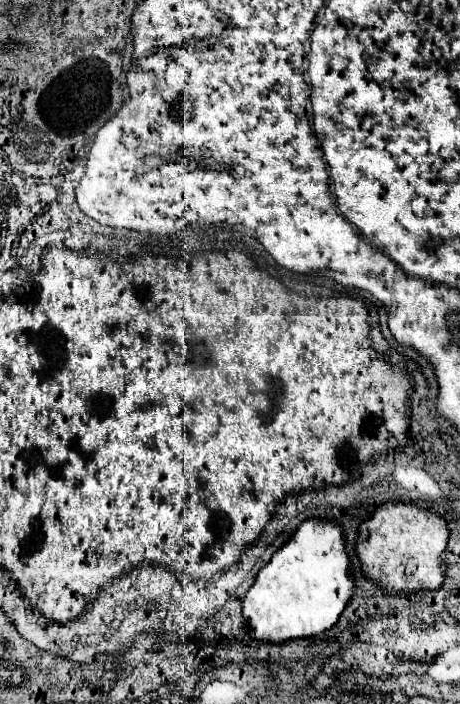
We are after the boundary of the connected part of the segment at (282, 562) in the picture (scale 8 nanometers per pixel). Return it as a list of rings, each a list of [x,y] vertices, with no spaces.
[[[311,519],[305,521],[297,533],[271,557],[271,561],[257,573],[255,583],[243,599],[243,619],[249,627],[249,637],[255,641],[283,643],[297,637],[313,637],[331,629],[353,595],[353,579],[349,577],[349,557],[345,553],[345,535],[333,521]]]

